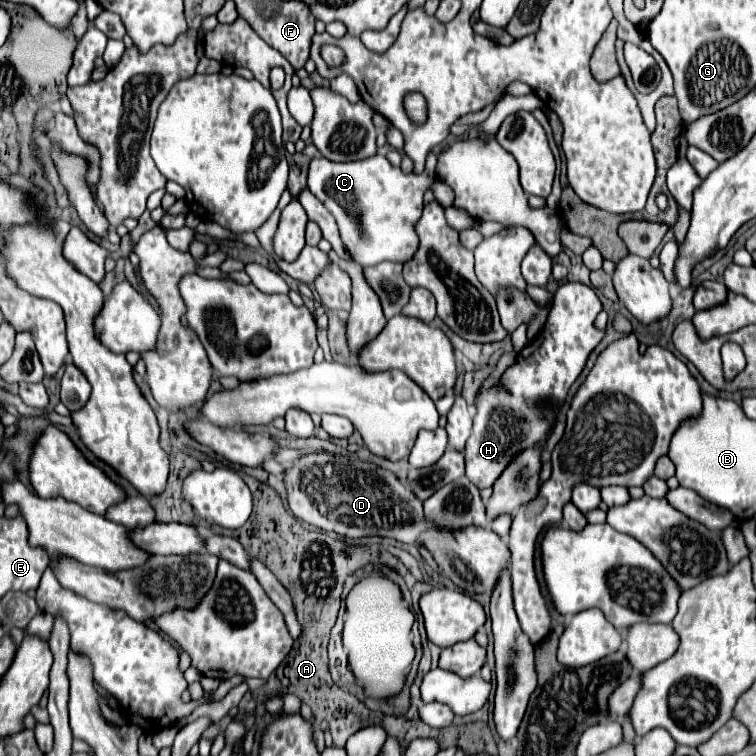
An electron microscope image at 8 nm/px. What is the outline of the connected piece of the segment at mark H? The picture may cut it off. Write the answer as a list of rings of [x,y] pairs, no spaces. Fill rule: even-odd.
[[[501,380],[495,382],[493,388],[481,390],[475,396],[475,416],[473,416],[473,434],[467,440],[465,446],[465,464],[467,464],[467,478],[477,488],[491,488],[509,464],[517,452],[523,452],[525,448],[533,448],[541,442],[545,442],[553,430],[553,424],[557,420],[557,414],[561,406],[557,408],[545,408],[545,412],[535,412],[533,404],[525,404],[521,396],[513,396],[511,392],[505,392],[501,388]]]

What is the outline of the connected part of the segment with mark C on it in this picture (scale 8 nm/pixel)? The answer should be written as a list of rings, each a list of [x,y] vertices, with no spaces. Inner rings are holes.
[[[375,154],[355,162],[331,162],[315,156],[309,166],[309,190],[335,216],[349,256],[361,266],[375,266],[383,260],[407,262],[419,248],[415,224],[423,212],[423,194],[435,180],[437,156],[427,155],[424,172],[403,174],[401,168]]]

